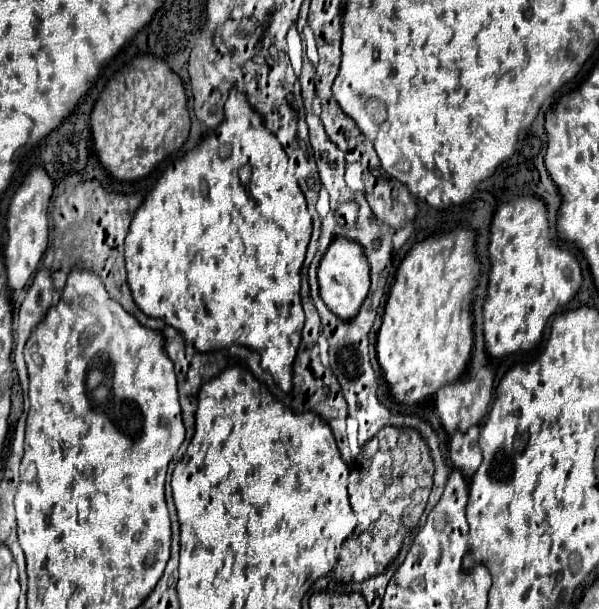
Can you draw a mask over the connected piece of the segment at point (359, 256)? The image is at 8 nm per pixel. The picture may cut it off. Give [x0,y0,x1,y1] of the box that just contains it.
[319,238,371,320]

